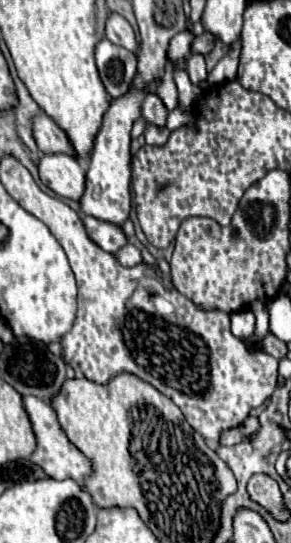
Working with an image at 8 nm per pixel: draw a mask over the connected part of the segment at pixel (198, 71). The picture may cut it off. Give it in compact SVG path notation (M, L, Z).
M196 54L188 60L188 76L190 76L190 82L194 86L198 86L200 82L204 82L208 78L208 72L206 72L206 64L204 64L204 56Z

